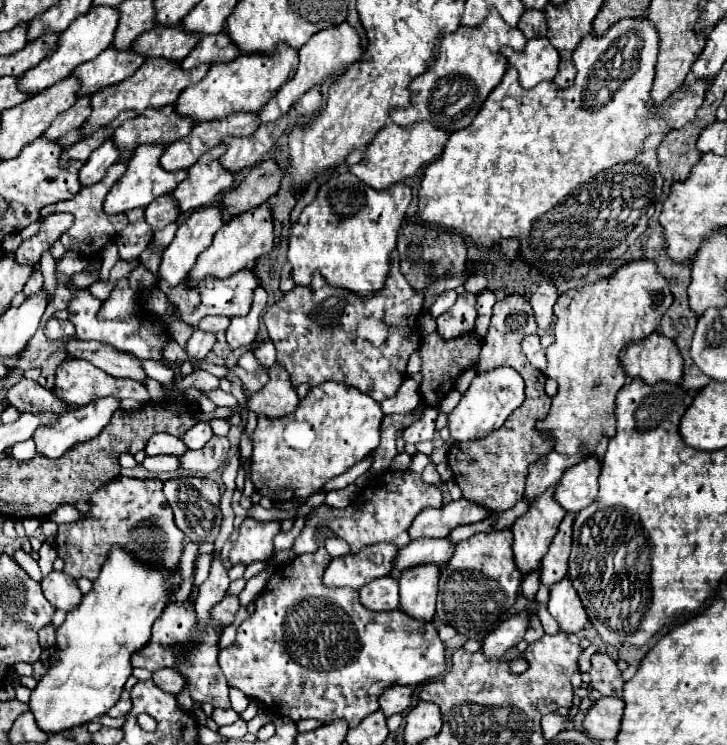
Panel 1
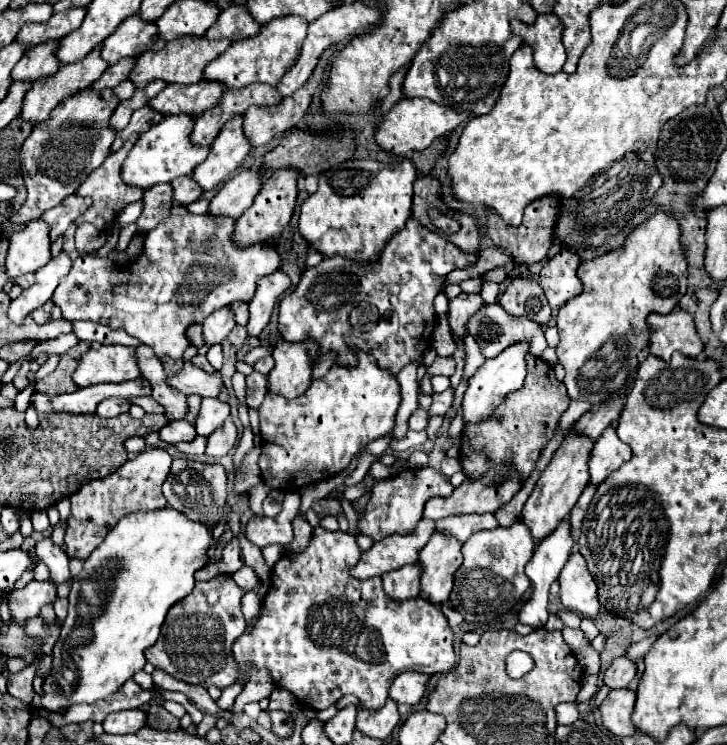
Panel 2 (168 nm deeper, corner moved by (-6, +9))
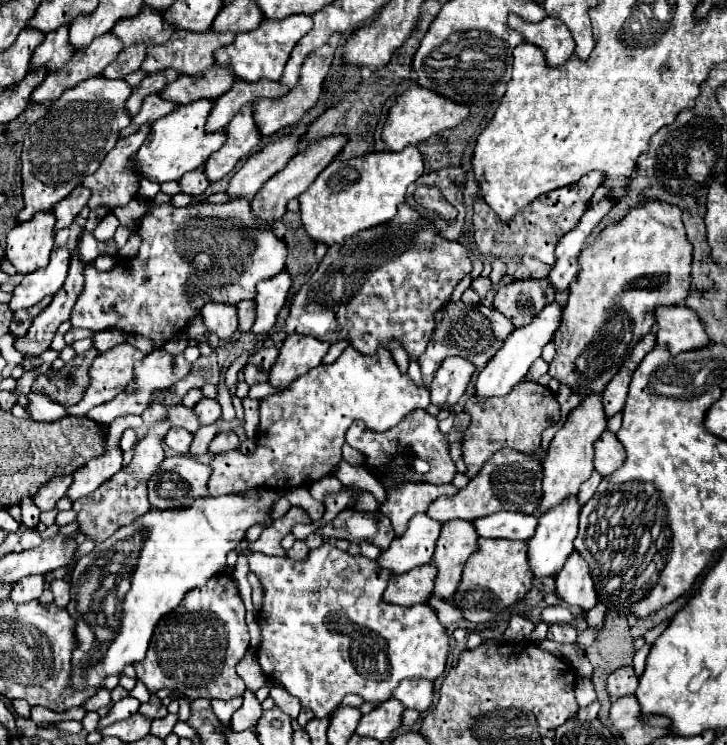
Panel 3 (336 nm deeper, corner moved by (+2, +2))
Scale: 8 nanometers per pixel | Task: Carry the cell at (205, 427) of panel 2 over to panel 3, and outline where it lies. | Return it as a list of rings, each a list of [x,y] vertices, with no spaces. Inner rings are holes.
[[[203,397],[193,407],[193,411],[199,415],[201,425],[211,425],[211,423],[215,423],[221,417],[221,405],[215,399],[207,399],[207,397]]]

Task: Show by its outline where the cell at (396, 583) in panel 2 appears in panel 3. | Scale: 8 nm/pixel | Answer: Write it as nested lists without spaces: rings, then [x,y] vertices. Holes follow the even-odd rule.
[[[431,563],[415,567],[405,575],[395,575],[389,579],[389,587],[385,591],[387,603],[413,607],[419,603],[427,603],[431,597],[431,587],[435,581],[435,567]]]

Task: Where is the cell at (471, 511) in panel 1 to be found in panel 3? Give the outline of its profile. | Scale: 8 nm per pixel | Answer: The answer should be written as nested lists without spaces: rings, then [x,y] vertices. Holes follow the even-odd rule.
[[[539,447],[533,455],[515,451],[515,449],[501,449],[497,451],[469,481],[465,489],[461,489],[457,495],[451,497],[439,497],[435,503],[431,503],[427,515],[447,523],[451,519],[479,519],[487,517],[497,511],[519,511],[525,515],[533,515],[539,509],[539,499],[541,499],[541,483],[543,483],[543,465],[541,459],[545,457],[545,449]]]

